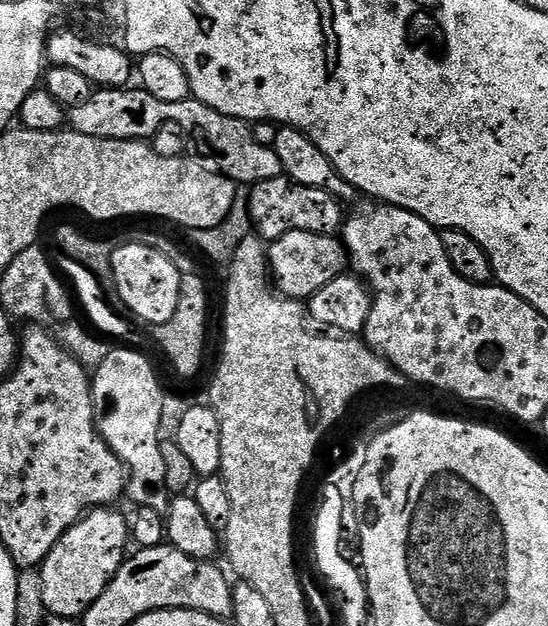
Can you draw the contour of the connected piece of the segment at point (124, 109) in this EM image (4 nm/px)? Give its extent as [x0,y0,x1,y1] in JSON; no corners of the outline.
[67,88,284,187]

